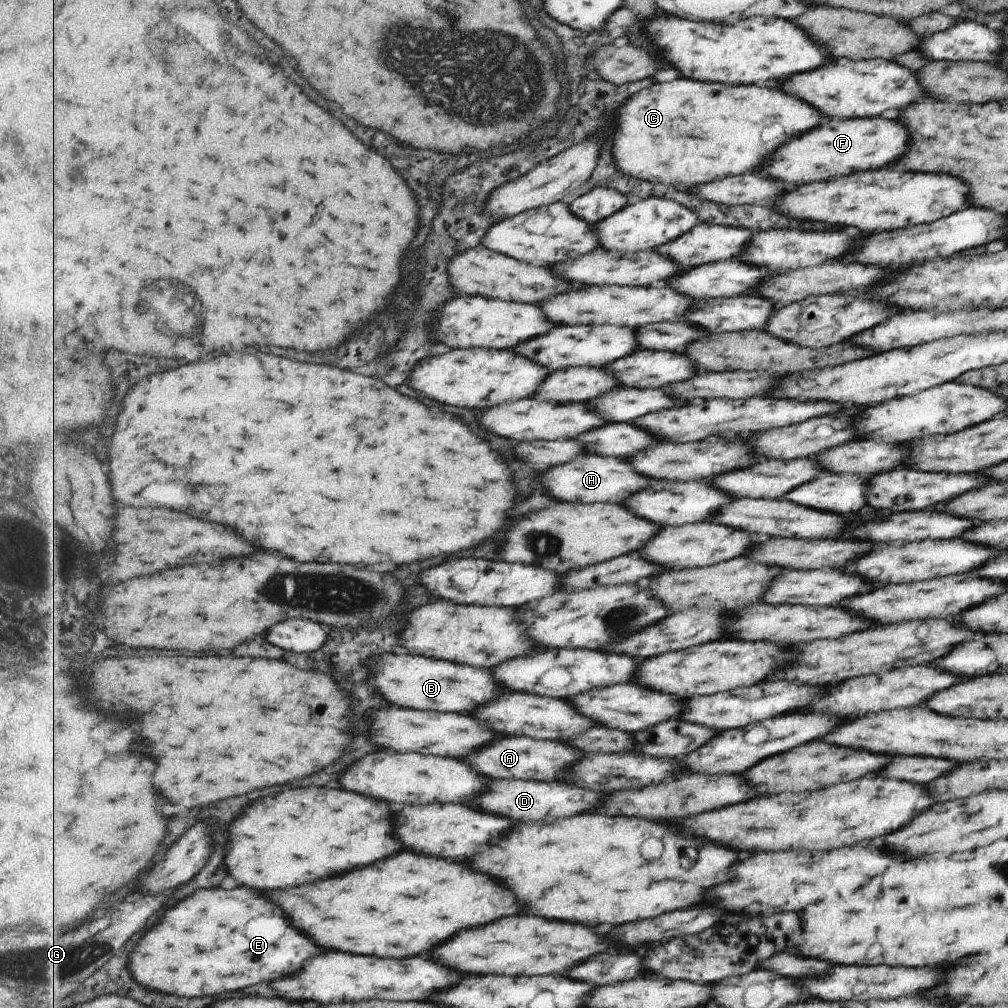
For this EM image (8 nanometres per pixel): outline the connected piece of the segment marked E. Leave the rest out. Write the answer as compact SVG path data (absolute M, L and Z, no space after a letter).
M251 888L235 890L197 890L189 898L181 900L177 906L165 912L151 928L151 932L133 948L129 970L135 974L135 980L153 992L165 992L173 996L219 996L235 990L243 990L255 984L269 984L273 978L283 978L297 972L311 956L321 954L321 948L315 946L303 932L289 924L289 918L279 906L261 896Z

